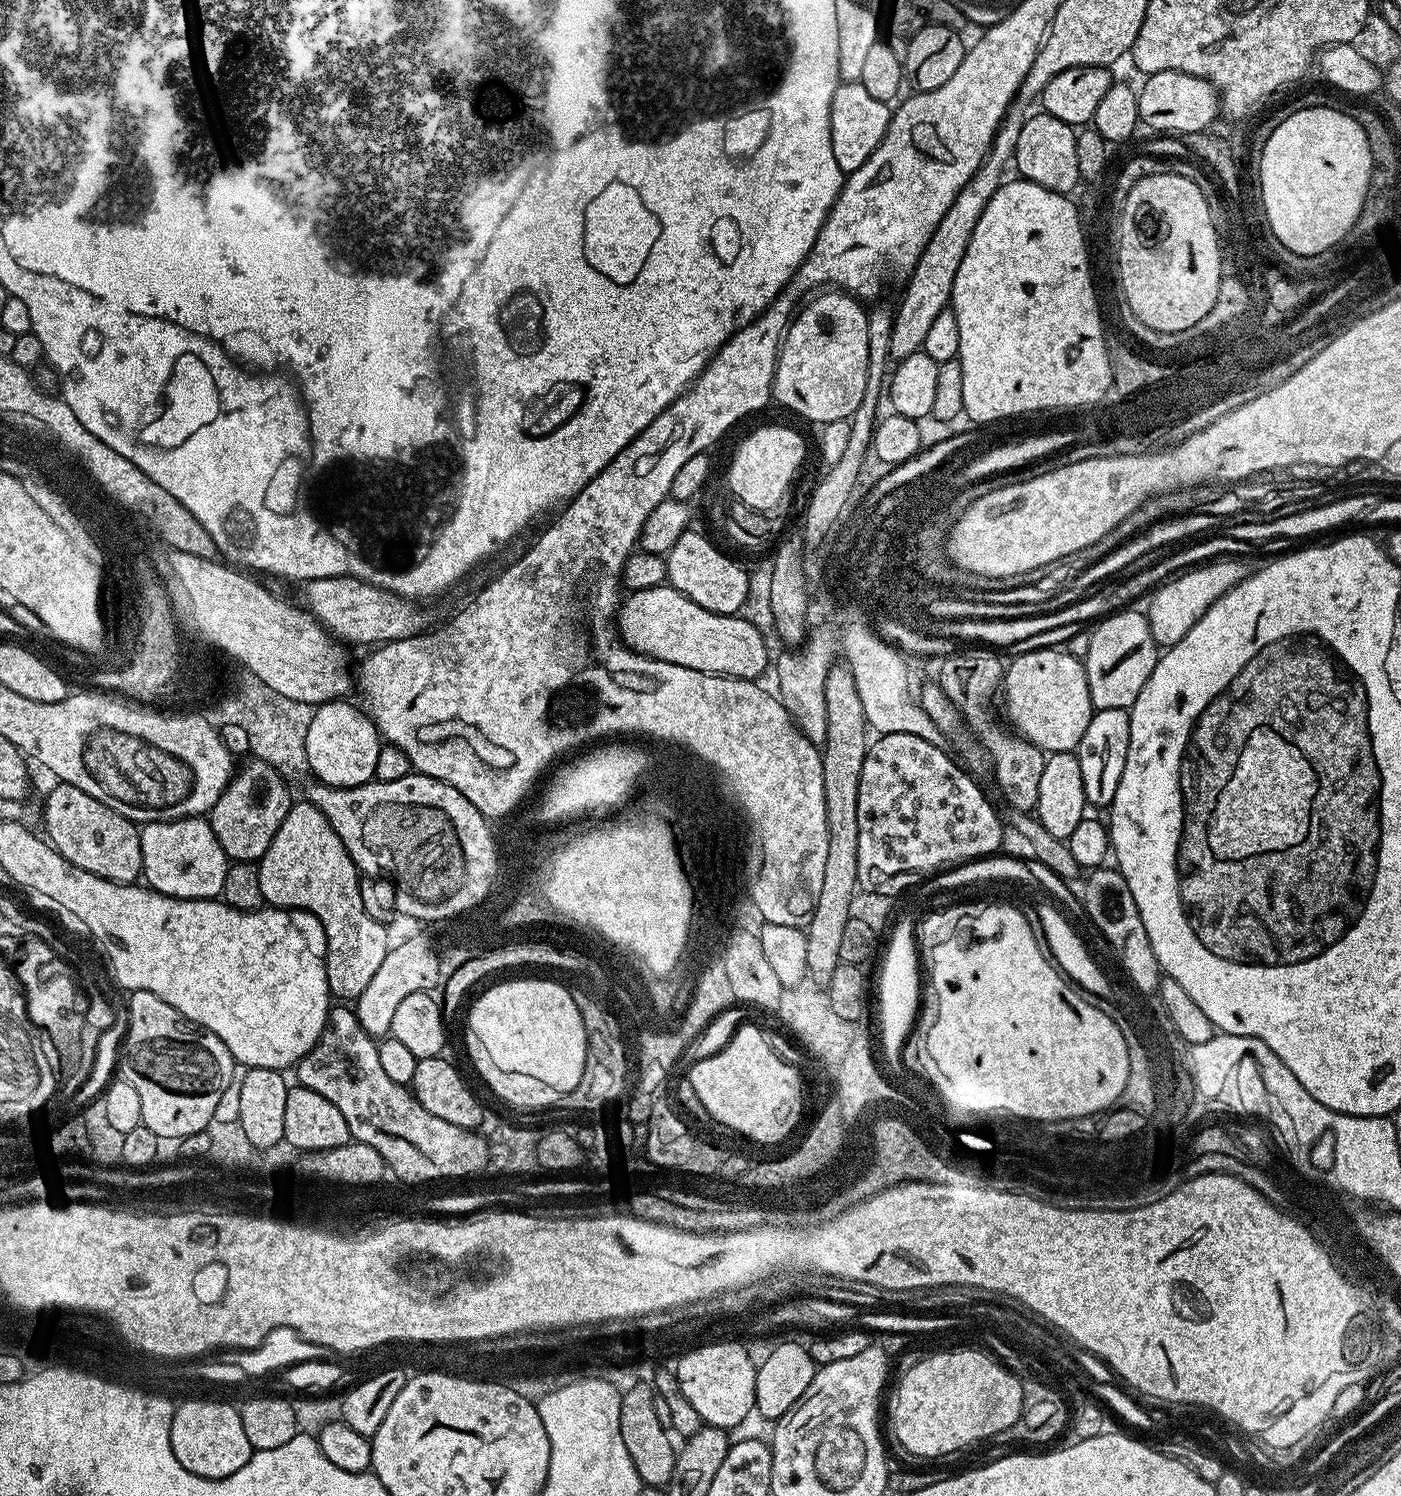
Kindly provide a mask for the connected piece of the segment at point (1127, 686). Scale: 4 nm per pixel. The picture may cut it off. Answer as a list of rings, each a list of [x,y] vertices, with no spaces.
[[[1128,610],[1113,611],[1116,612],[1113,616],[1105,615],[1096,625],[1101,624],[1091,629],[1090,650],[1083,662],[1092,706],[1096,710],[1131,709],[1158,659],[1158,645],[1147,615],[1143,611],[1124,611]]]

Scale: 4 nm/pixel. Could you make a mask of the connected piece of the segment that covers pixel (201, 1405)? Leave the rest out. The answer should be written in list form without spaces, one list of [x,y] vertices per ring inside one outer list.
[[[184,1400],[175,1405],[170,1426],[170,1446],[174,1450],[174,1458],[190,1470],[190,1474],[198,1474],[207,1480],[221,1480],[246,1466],[254,1449],[246,1439],[246,1429],[242,1427],[240,1409],[234,1403],[223,1404],[220,1400]]]

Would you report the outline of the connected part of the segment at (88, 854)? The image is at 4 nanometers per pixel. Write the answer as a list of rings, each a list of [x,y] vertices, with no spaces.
[[[63,782],[53,783],[44,800],[43,835],[66,862],[119,884],[134,884],[141,879],[142,842],[140,828],[122,814],[110,810],[98,798],[90,798],[86,790]]]

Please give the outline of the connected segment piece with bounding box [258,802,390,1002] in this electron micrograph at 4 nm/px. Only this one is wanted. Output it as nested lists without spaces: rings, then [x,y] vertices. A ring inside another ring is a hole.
[[[307,802],[293,803],[258,867],[262,894],[271,907],[310,912],[318,918],[328,943],[328,991],[333,997],[341,996],[341,1001],[355,1001],[386,958],[389,929],[366,914],[360,893],[361,873],[322,810]]]

